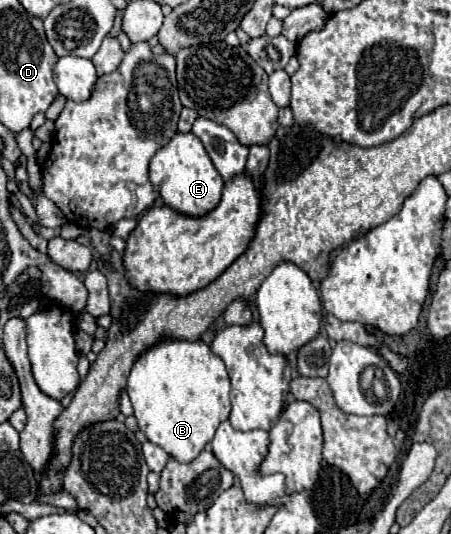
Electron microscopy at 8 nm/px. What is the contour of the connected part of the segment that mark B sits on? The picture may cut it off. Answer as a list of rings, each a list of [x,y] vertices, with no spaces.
[[[163,338],[137,356],[127,378],[127,394],[141,432],[179,462],[191,462],[199,456],[217,426],[229,418],[229,390],[223,360],[203,340]]]

